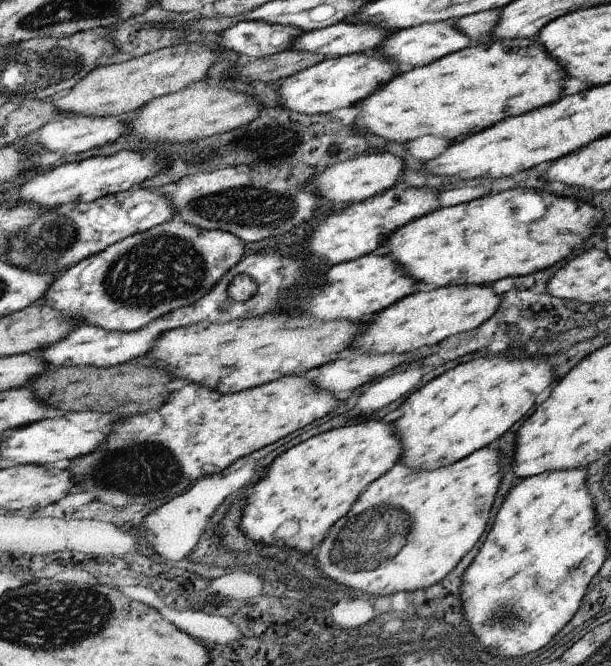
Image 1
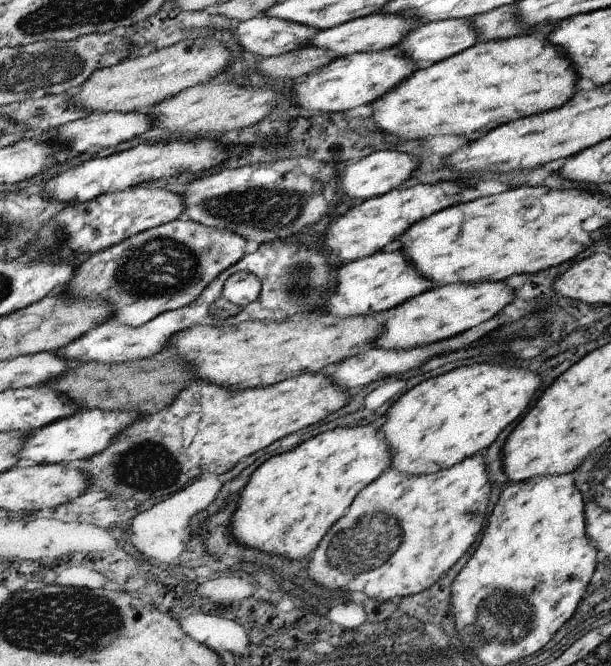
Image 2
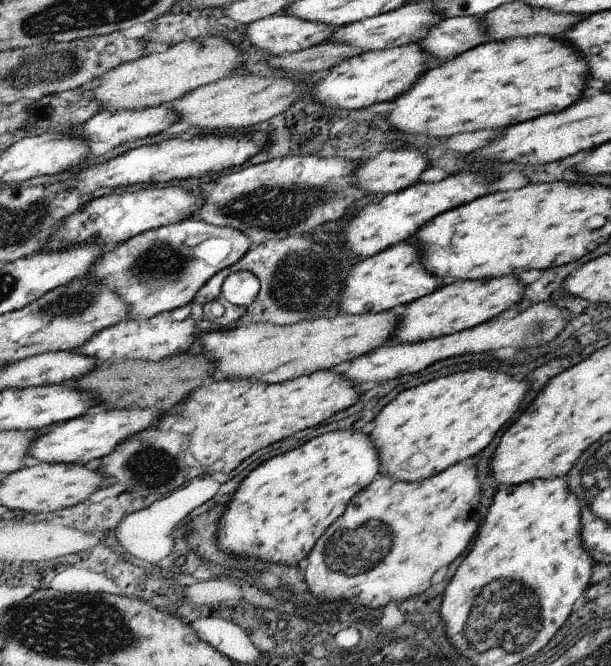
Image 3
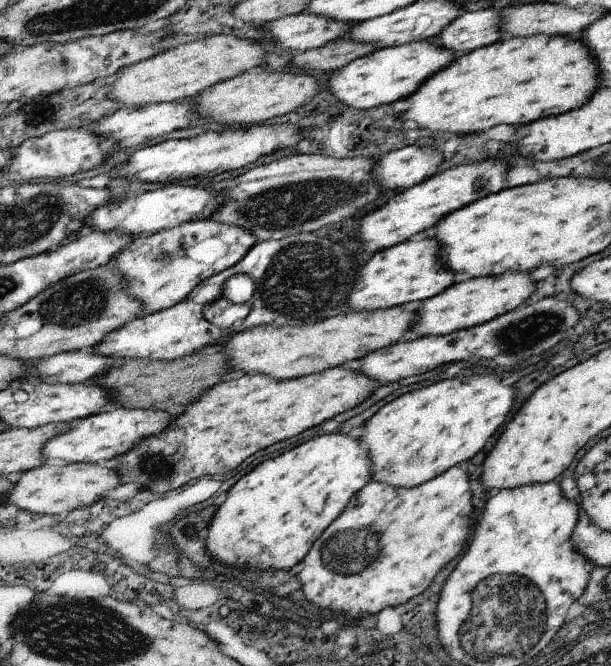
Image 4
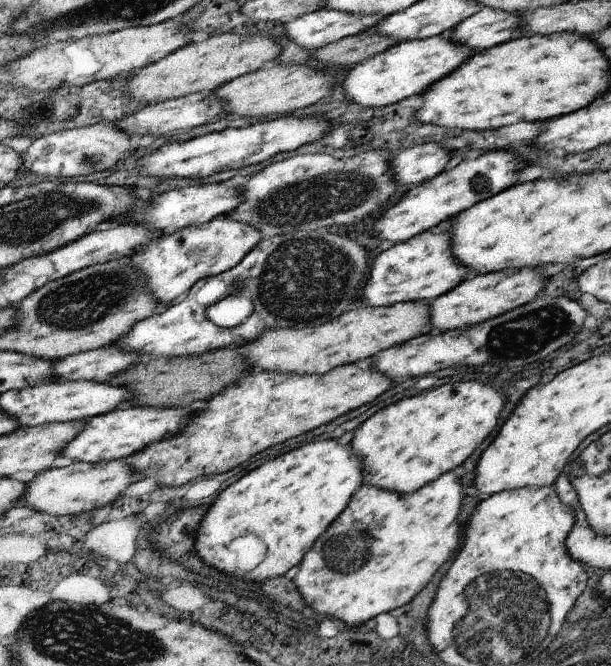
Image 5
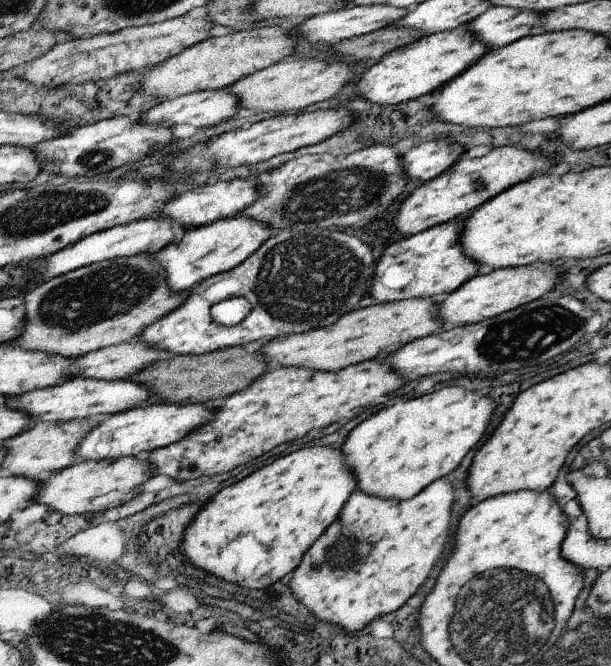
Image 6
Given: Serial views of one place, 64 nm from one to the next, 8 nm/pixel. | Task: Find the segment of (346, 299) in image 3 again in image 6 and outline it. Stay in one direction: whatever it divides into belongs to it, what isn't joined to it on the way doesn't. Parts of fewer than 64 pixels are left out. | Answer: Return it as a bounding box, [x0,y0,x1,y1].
[369,217,477,303]

